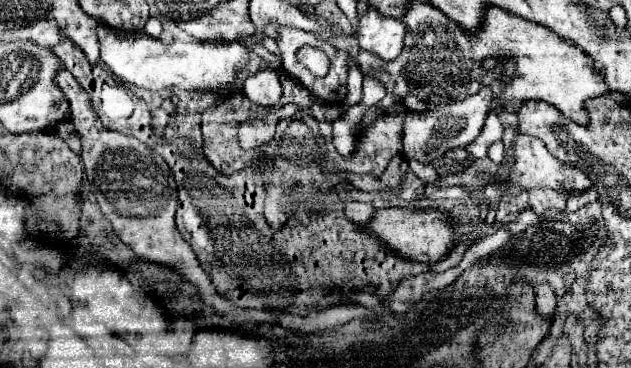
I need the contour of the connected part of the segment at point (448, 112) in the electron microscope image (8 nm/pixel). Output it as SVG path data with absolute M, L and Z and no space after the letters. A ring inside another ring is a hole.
M483 85L475 95L463 101L443 105L437 109L437 113L433 109L425 113L415 113L415 111L407 113L405 127L403 127L403 153L407 157L415 157L425 165L433 165L449 149L465 147L477 139L491 111L491 105L493 105L493 89L489 89L489 85ZM415 145L417 145L417 151L415 151Z

